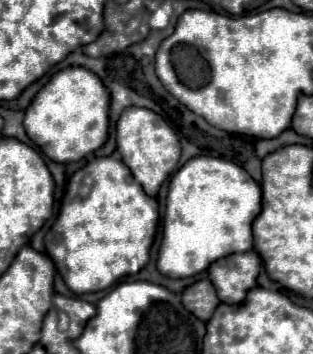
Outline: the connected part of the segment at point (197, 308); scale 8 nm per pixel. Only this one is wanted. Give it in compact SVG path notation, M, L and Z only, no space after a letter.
M198 280L182 292L182 304L188 312L198 316L202 322L208 322L220 300L210 280Z

